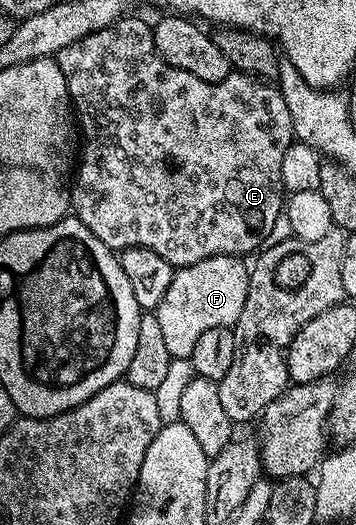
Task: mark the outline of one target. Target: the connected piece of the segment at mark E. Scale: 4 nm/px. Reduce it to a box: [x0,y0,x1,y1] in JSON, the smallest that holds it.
[55,18,294,269]

